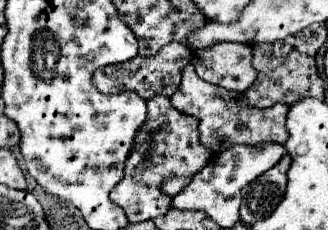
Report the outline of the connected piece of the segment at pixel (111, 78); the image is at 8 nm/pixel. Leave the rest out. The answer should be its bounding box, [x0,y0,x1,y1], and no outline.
[92,43,192,99]

